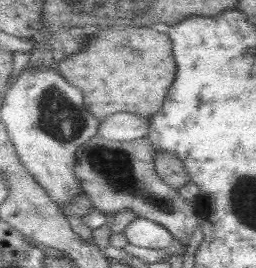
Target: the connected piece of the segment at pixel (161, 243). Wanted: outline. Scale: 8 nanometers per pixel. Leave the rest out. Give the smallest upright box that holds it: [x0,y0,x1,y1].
[123,218,173,250]

